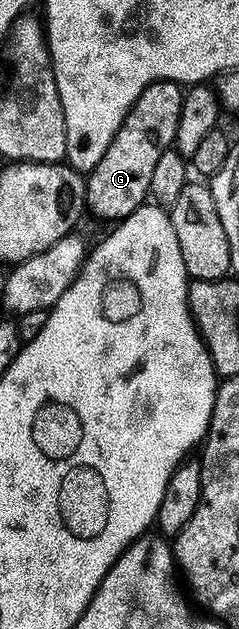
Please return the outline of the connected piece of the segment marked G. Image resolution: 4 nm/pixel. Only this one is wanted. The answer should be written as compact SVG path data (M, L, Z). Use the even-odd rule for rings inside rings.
M163 80L150 85L142 98L138 98L126 122L122 122L122 130L112 137L106 158L102 158L87 177L86 208L89 213L93 212L100 220L119 222L149 203L158 158L162 158L164 151L171 149L176 142L185 95L181 85Z

